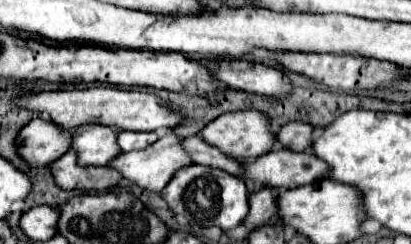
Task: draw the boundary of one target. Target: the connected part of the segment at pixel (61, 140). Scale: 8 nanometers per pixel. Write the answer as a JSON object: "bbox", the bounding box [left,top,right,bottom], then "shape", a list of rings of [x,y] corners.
{"bbox":[17,117,71,165],"shape":[[[33,117],[17,135],[17,153],[29,165],[51,165],[71,149],[71,135],[67,129],[51,121]]]}

